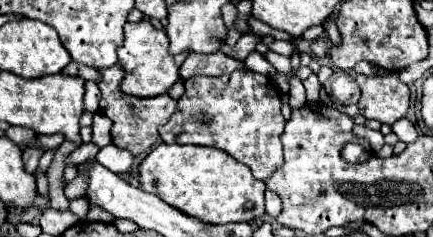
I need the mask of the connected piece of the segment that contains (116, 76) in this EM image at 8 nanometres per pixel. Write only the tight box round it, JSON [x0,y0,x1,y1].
[98,64,176,156]

